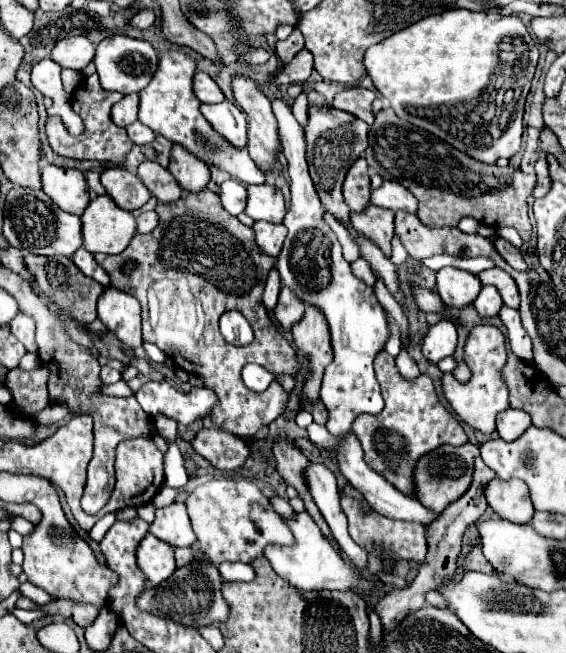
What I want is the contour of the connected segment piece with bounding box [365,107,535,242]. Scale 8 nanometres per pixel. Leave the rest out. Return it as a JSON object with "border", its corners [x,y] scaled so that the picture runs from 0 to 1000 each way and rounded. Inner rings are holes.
{"border":[[[691,164],[663,176],[663,188],[655,191],[655,201],[652,201],[652,225],[645,231],[645,243],[652,256],[659,256],[673,271],[705,277],[737,302],[740,308],[737,332],[758,348],[786,348],[786,345],[800,348],[818,332],[836,332],[853,345],[910,348],[926,371],[938,368],[940,346],[931,332],[931,302],[942,292],[945,268],[924,265],[920,259],[906,259],[903,253],[882,256],[882,253],[846,250],[843,243],[832,243],[829,237],[807,231],[804,225],[779,216],[776,210],[705,182]]]}

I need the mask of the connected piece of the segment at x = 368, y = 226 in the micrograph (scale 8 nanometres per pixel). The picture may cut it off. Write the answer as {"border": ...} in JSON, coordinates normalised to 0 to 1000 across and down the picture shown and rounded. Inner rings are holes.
{"border":[[[648,314],[648,323],[620,326],[620,345],[638,357],[648,360],[659,372],[666,372],[684,394],[691,394],[691,366],[694,366],[694,323],[677,317]]]}

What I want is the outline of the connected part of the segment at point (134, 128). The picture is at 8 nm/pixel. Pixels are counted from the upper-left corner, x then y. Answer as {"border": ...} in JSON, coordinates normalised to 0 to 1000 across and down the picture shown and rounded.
{"border":[[[239,185],[224,194],[224,207],[239,222],[260,222],[260,219],[270,219],[270,213],[274,213],[274,204],[246,185]]]}

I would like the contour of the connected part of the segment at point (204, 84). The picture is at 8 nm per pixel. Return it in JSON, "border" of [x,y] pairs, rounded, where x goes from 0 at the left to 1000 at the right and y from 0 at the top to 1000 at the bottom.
{"border":[[[348,109],[341,118],[341,139],[355,158],[390,158],[398,145],[383,133],[383,127],[359,109]]]}

